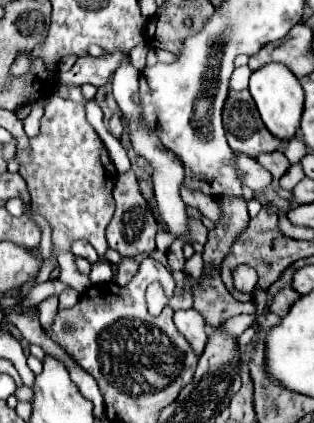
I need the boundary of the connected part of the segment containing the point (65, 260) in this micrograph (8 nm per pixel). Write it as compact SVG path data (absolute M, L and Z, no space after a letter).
M53 94L45 106L39 136L29 142L29 152L17 152L17 160L21 164L19 174L29 186L35 212L45 216L53 228L53 244L61 268L59 280L83 294L83 290L91 286L91 280L77 272L69 244L75 238L85 238L97 250L101 262L107 262L105 252L109 246L105 228L115 212L113 186L117 178L117 170L101 138L85 118L85 104Z

